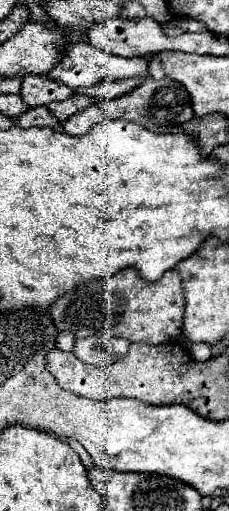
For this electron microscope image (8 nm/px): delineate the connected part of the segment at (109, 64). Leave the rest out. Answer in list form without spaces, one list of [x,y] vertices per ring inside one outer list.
[[[71,42],[65,46],[65,52],[59,60],[57,66],[53,66],[47,74],[49,80],[65,84],[69,88],[77,88],[77,86],[93,86],[99,78],[111,76],[115,80],[125,80],[125,78],[147,78],[149,76],[149,66],[143,58],[119,58],[113,54],[107,54],[95,46],[91,46],[89,42]]]

